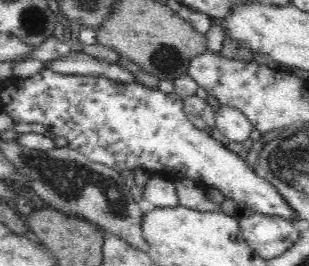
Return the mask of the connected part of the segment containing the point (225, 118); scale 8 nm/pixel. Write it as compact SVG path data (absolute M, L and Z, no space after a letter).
M220 105L215 111L216 129L227 139L248 145L254 126L247 116L230 105Z

